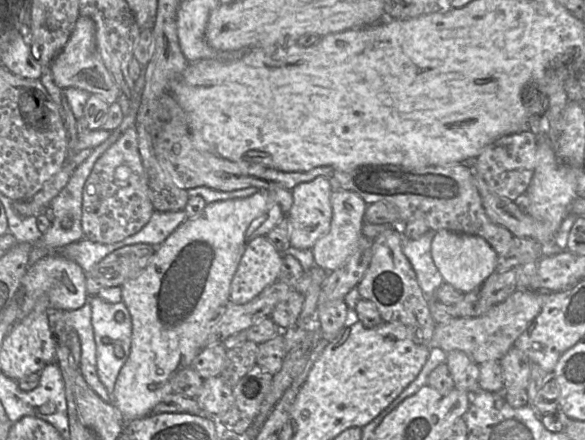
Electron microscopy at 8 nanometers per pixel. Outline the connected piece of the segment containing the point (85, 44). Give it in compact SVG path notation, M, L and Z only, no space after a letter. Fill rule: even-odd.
M80 16L64 48L51 64L51 73L61 89L78 88L101 96L108 104L118 102L121 91L104 65L96 45L96 25L88 16Z

